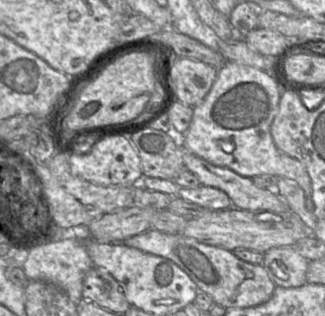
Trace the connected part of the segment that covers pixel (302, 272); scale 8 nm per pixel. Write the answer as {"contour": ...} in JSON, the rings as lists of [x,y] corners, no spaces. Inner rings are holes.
{"contour":[[[294,246],[275,247],[263,253],[262,266],[278,287],[295,288],[306,284],[308,264]]]}

